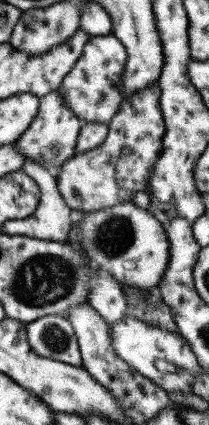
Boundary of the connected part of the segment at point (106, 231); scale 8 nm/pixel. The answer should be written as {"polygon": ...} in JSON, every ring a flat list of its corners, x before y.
{"polygon":[[124,201,100,211,82,213,78,226,82,230,83,251,117,281,147,289,156,287,164,277,170,259,170,240,162,223,148,210]]}

